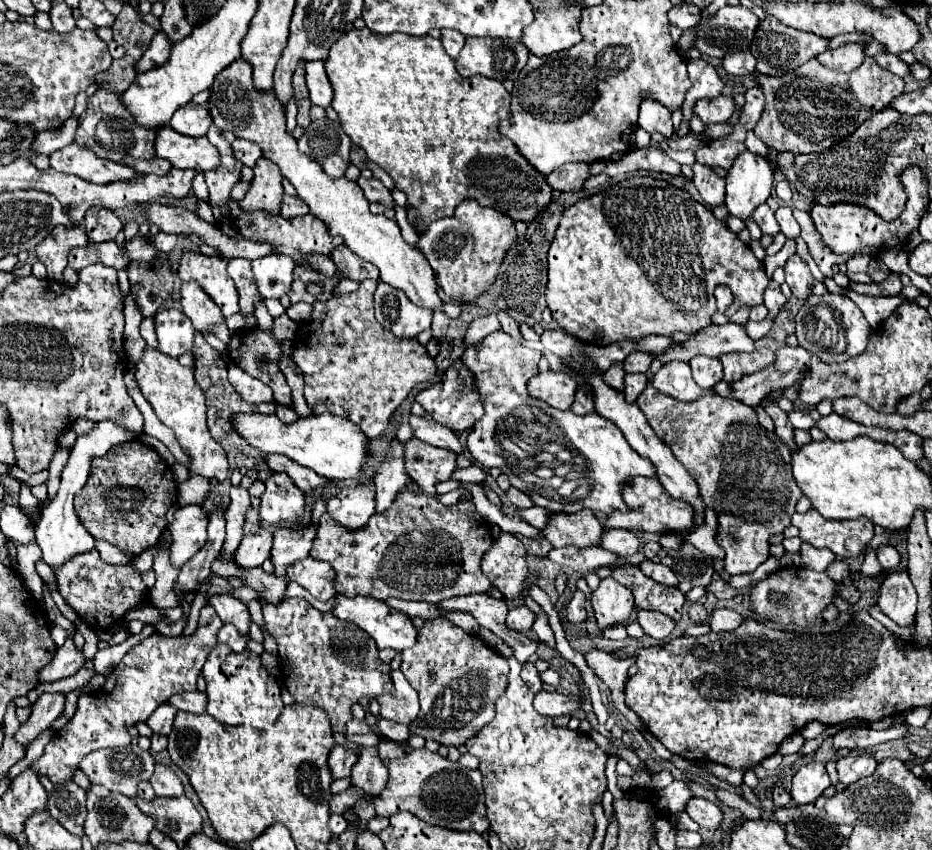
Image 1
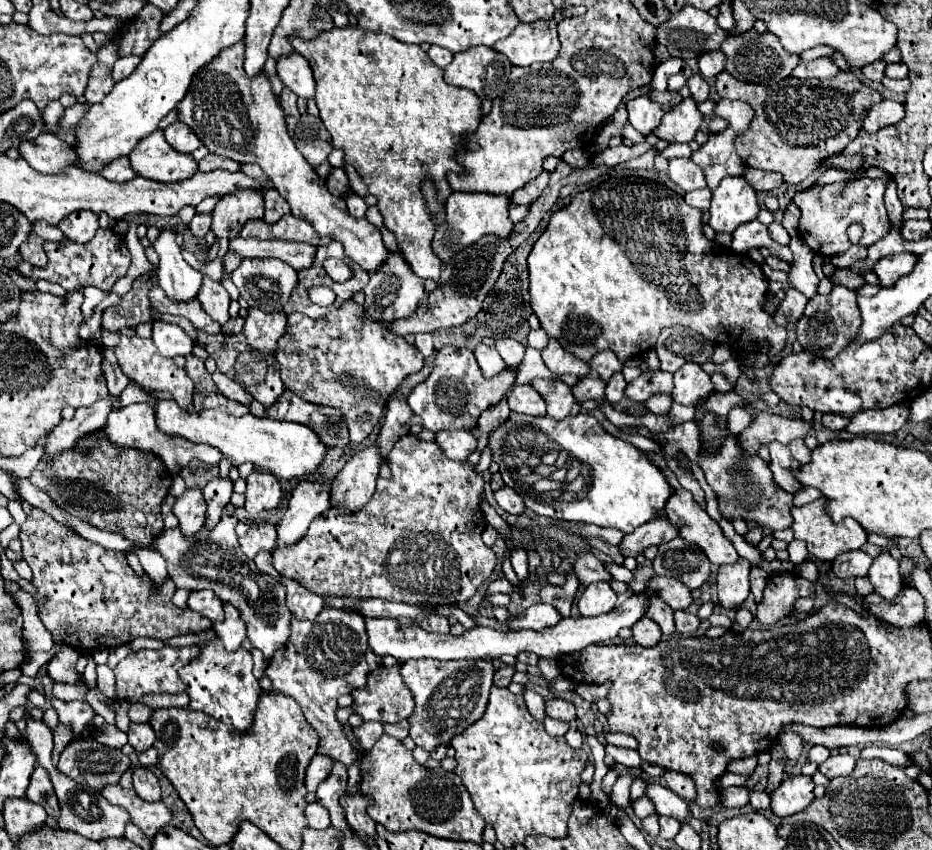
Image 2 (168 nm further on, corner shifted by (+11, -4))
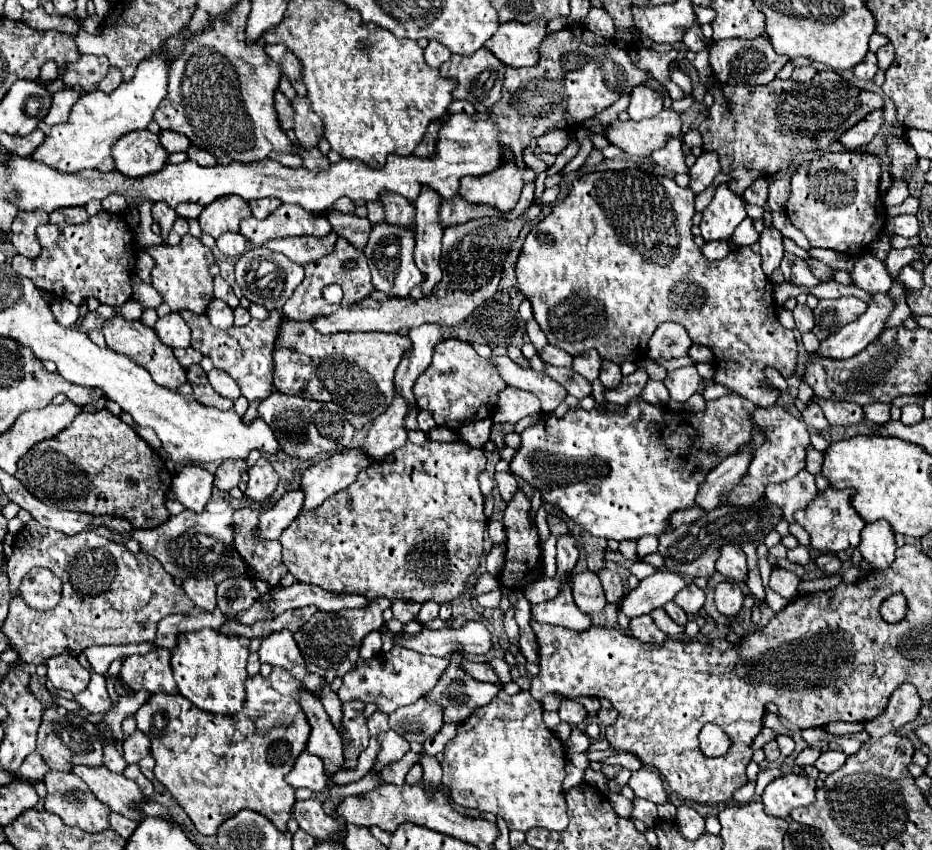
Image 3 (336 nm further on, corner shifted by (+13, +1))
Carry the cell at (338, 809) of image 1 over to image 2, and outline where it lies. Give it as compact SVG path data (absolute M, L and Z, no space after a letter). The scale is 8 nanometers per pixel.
M318 802L308 804L304 810L310 828L318 828L318 830L326 830L330 826L330 818L328 818L328 810L324 806L318 806Z

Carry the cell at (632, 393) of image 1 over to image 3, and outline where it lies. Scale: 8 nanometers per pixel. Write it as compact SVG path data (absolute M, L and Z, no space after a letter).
M604 361L602 369L600 369L600 381L606 389L614 389L620 385L622 381L622 373L620 373L620 365L616 365L614 361Z

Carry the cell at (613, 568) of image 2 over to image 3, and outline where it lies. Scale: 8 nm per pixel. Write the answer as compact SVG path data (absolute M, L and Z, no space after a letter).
M636 561L632 567L630 567L630 573L632 575L636 575L638 579L644 579L644 577L648 577L648 575L652 575L656 571L656 567L652 567L650 563L646 563L646 561Z

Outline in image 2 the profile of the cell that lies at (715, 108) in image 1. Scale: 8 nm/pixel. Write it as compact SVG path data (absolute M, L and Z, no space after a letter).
M686 98L680 104L676 104L672 112L664 114L662 126L658 126L654 134L668 142L690 142L700 130L702 122L704 114L698 110L696 102L692 98Z

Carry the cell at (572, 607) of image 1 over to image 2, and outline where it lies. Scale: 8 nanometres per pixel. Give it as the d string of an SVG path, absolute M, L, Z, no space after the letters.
M568 574L564 586L544 586L540 596L542 596L542 602L554 606L564 618L568 618L576 590L578 590L578 580L574 574Z

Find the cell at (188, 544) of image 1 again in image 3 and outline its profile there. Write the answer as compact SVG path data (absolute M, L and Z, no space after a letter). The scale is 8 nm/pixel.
M184 465L172 477L172 491L178 495L178 501L196 513L202 513L210 495L212 495L214 475L198 465Z

